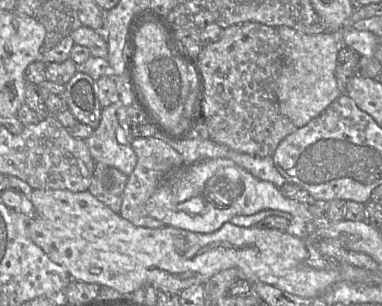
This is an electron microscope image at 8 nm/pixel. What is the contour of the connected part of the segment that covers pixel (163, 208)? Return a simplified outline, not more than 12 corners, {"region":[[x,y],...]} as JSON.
{"region":[[226,158],[173,171],[145,205],[165,225],[213,233],[273,209],[315,218]]}

